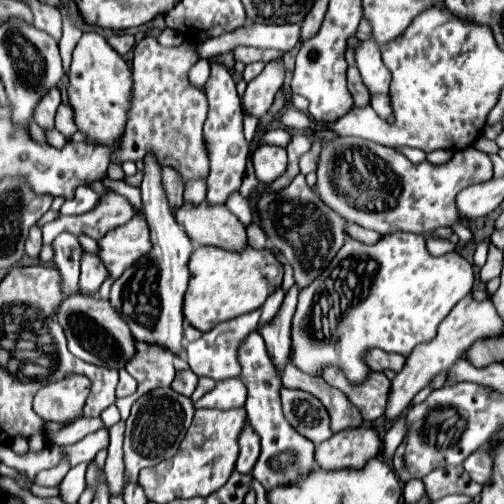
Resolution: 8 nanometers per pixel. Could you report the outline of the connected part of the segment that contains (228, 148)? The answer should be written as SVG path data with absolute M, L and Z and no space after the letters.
M211 64L211 76L203 88L209 100L209 114L205 120L205 144L207 144L209 164L211 164L207 176L207 202L223 204L231 192L239 190L241 180L245 176L247 140L243 134L243 112L235 90L235 82L227 68L219 64Z

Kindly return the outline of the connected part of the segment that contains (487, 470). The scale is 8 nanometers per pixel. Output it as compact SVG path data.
M479 448L479 452L473 452L471 456L467 456L467 460L463 462L463 468L467 470L467 474L475 482L487 484L487 480L491 476L491 456L489 456L489 452Z

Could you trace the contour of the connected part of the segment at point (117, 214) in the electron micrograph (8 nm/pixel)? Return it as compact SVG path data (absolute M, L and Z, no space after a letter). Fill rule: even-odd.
M107 190L105 194L101 194L93 210L79 216L59 216L53 222L45 224L41 228L43 244L51 244L57 232L71 232L75 236L85 234L93 240L101 240L109 230L127 224L133 216L135 216L133 204L125 196Z

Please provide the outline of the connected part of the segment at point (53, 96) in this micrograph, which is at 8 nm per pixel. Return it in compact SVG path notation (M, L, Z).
M53 88L47 94L47 98L43 98L43 102L39 102L39 108L35 110L35 122L43 130L53 130L55 128L55 114L57 114L59 104L61 104L61 92L57 88Z

